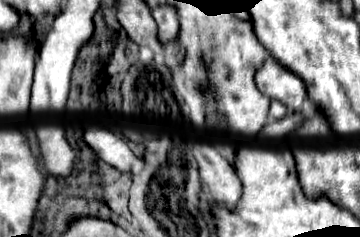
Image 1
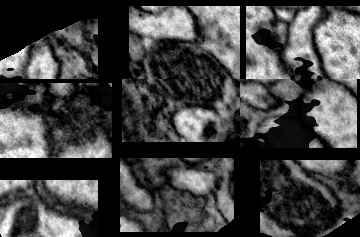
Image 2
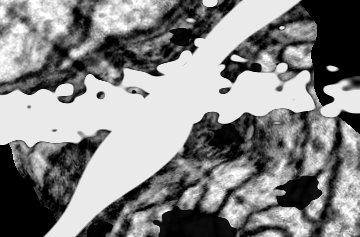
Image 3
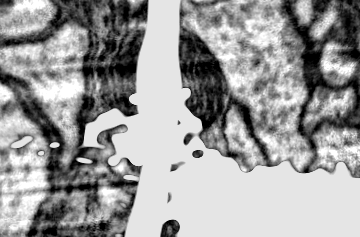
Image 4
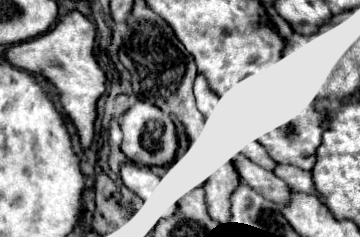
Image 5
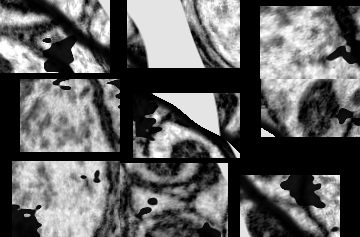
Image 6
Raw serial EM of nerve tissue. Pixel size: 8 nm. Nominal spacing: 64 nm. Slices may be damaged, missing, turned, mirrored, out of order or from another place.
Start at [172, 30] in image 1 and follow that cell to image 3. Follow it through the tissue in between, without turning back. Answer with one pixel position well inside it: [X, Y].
[306, 56]

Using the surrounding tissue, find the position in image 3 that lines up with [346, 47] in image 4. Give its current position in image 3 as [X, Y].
[342, 191]

